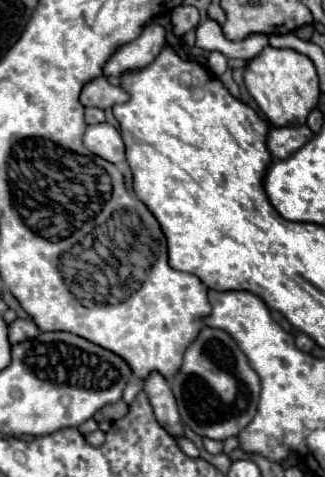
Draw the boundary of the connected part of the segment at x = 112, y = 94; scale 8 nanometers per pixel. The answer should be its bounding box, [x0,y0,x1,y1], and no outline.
[79,76,127,108]

